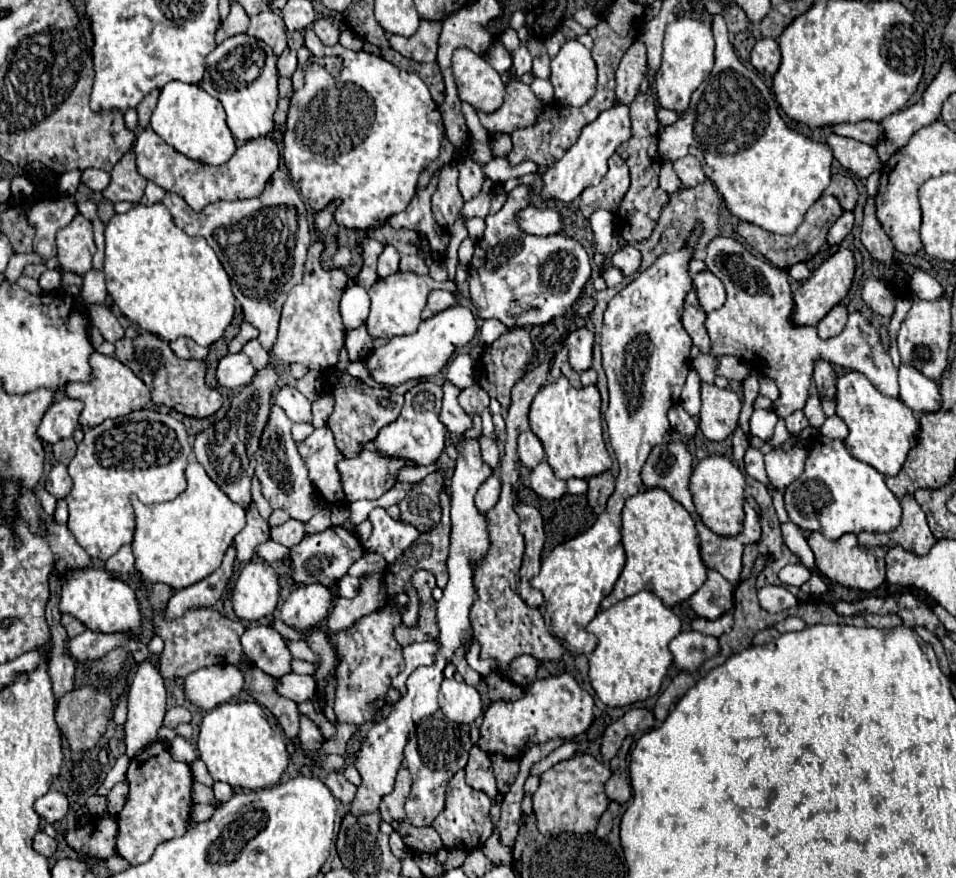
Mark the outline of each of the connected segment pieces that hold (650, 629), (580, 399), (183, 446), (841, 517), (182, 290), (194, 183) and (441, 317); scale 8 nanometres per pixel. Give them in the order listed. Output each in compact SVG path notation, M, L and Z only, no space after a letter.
M638 591L632 597L626 597L612 605L610 609L600 611L586 627L588 633L598 637L598 645L590 655L590 683L600 697L600 701L608 707L626 707L636 701L644 701L658 693L664 675L672 665L672 653L668 651L668 643L680 633L680 619L674 615L670 607L662 603L652 591Z
M560 377L558 381L544 385L532 401L528 419L530 429L542 441L546 461L550 463L558 479L590 479L610 469L612 459L606 451L600 423L600 393L594 385L574 389L566 377Z
M140 409L132 411L120 419L106 419L98 427L86 431L84 441L78 443L78 451L68 465L68 473L74 481L70 495L66 497L70 519L68 529L72 531L78 545L94 559L106 561L112 557L122 545L128 545L134 539L134 511L132 511L132 497L138 497L142 503L162 503L178 497L186 489L186 465L192 447L188 443L186 427L170 417L162 415L160 411Z
M818 437L810 447L804 473L786 487L784 507L792 523L808 533L822 533L826 539L836 541L846 533L858 535L860 531L888 533L900 525L902 509L896 495L886 487L884 475L872 465L854 459L844 441Z
M154 203L154 205L150 205L150 207L146 207L146 205L134 205L128 213L124 213L124 215L118 215L118 213L116 213L116 215L106 223L104 277L106 277L106 289L108 289L108 293L114 297L114 303L116 303L116 307L122 311L122 315L126 315L132 323L136 323L136 325L142 327L144 331L150 331L150 333L166 339L166 341L174 341L174 339L178 339L180 335L184 335L184 337L194 339L194 341L196 341L198 345L202 345L202 347L210 347L214 341L218 341L218 339L224 335L226 327L230 325L230 321L232 321L232 317L234 317L236 299L234 299L234 295L232 295L230 277L228 277L228 273L224 271L222 263L218 261L216 253L212 251L212 247L210 247L202 237L190 237L190 235L186 235L180 227L176 227L176 223L172 221L172 215L168 213L168 209L166 209L162 203Z
M146 127L138 135L134 153L136 153L136 167L144 179L156 183L166 191L180 195L194 211L202 211L208 203L214 201L236 201L236 199L250 199L260 195L270 175L278 169L278 161L280 161L280 151L276 141L270 137L260 137L244 143L234 153L234 157L220 167L202 165L194 159L188 159L186 155L180 155L176 149L164 143L150 127Z
M452 305L452 307L432 315L430 319L422 321L420 327L416 329L416 333L390 339L386 345L376 347L370 353L370 357L366 359L366 363L372 371L372 377L378 383L400 385L400 383L404 383L408 379L414 379L414 377L428 379L428 377L440 373L456 351L470 345L472 339L476 337L476 333L478 333L476 315L468 307Z

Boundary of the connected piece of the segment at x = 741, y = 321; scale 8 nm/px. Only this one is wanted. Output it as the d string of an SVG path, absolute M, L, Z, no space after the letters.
M722 235L714 237L706 247L704 263L724 283L728 295L726 303L720 309L708 313L704 321L712 351L708 355L698 355L692 361L692 367L700 373L704 383L714 383L718 355L734 355L776 381L780 389L780 399L772 407L778 417L786 419L790 413L806 405L812 385L814 363L824 359L832 365L864 373L882 395L900 399L896 367L892 365L888 351L884 351L878 329L872 327L860 313L854 313L850 317L846 329L840 335L822 341L818 333L808 333L808 325L804 327L792 323L794 297L786 271L754 255L750 247L746 247L742 241Z

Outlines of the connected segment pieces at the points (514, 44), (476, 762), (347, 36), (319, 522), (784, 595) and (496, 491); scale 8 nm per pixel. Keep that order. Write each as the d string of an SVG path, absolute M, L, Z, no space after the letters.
M506 29L506 31L502 33L500 41L502 41L502 45L506 47L506 51L508 51L510 55L520 47L520 41L518 41L518 35L516 35L514 29Z
M474 745L464 771L466 771L466 783L470 787L484 791L488 797L496 795L496 777L492 773L492 763L486 751Z
M342 29L340 33L340 45L346 47L346 49L352 49L352 51L360 51L364 41L352 31L352 29Z
M320 509L308 523L306 523L306 535L312 535L312 533L320 533L320 531L326 531L332 523L330 523L330 509Z
M766 585L758 591L760 597L760 607L776 613L776 611L786 611L798 603L798 599L786 589L786 587L776 587L776 585Z
M491 475L481 486L475 496L475 504L482 513L488 513L496 503L501 492L501 481Z

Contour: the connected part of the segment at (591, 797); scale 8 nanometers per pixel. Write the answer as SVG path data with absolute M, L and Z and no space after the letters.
M576 755L572 759L560 761L540 775L538 791L532 795L534 815L542 835L560 833L594 833L600 815L608 807L608 797L602 797L602 787L610 779L610 769L596 761L592 755Z

